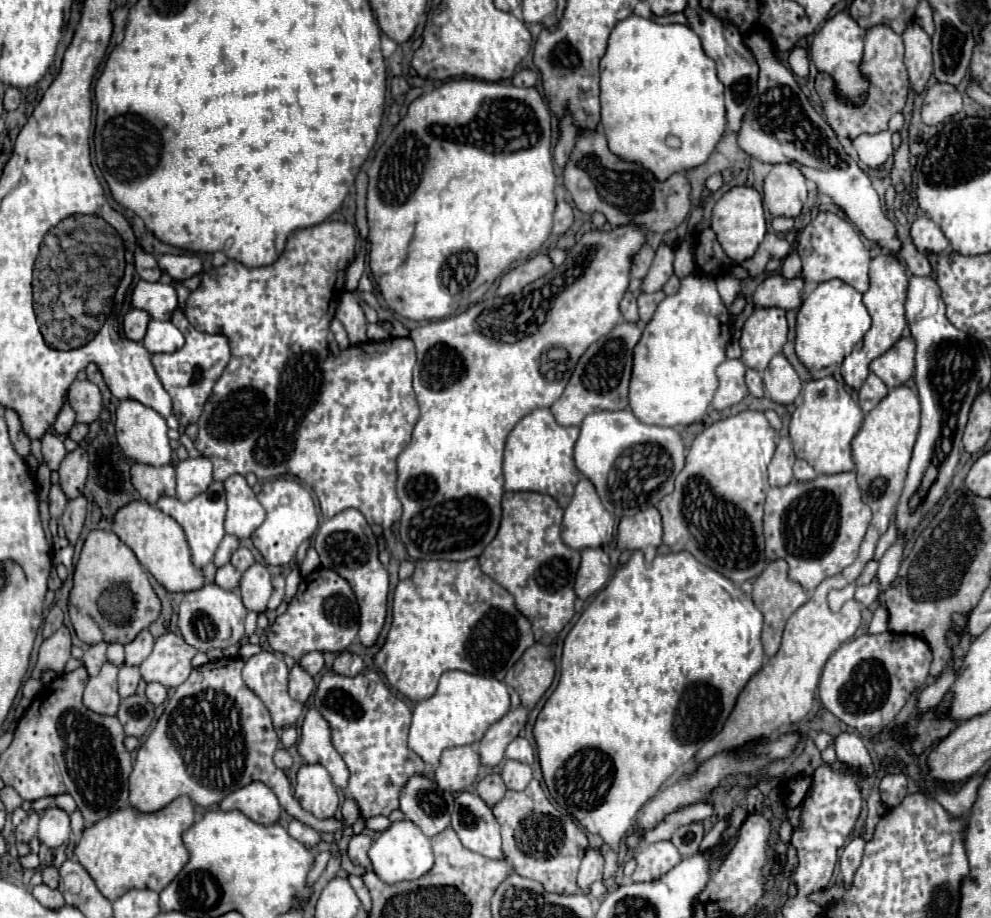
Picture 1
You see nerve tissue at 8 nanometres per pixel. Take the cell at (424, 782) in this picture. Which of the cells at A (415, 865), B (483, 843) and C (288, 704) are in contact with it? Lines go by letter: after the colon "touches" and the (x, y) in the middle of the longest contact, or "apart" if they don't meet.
A: touches (418, 827)
B: touches (451, 810)
C: apart

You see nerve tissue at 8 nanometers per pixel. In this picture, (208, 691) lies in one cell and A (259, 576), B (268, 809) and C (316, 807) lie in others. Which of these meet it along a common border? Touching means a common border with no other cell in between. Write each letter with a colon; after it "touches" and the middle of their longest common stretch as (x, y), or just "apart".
A: apart
B: touches (250, 783)
C: touches (305, 809)

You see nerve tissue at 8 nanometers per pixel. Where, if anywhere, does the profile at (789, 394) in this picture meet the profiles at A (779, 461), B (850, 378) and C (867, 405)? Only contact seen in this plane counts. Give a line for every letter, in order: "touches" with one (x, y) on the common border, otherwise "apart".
A: apart
B: apart
C: apart

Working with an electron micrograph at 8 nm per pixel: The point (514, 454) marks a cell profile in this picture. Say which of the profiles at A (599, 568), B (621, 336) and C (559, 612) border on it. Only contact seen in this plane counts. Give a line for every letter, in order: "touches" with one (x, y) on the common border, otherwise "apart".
A: apart
B: touches (560, 423)
C: touches (540, 493)

